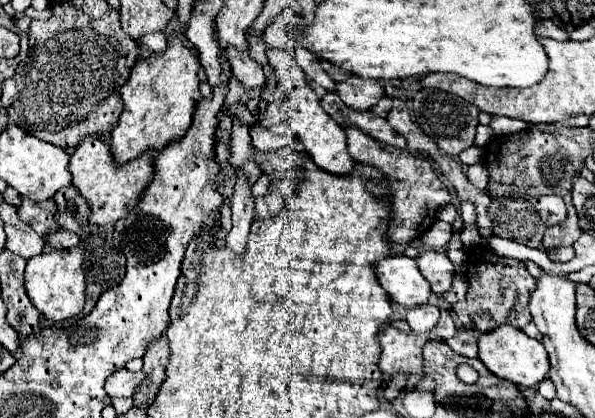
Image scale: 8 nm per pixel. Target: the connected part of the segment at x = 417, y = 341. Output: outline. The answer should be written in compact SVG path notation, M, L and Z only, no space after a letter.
M384 325L378 331L382 355L378 367L384 375L394 377L396 373L418 373L422 375L422 347L432 339L430 333L400 331L392 325Z

